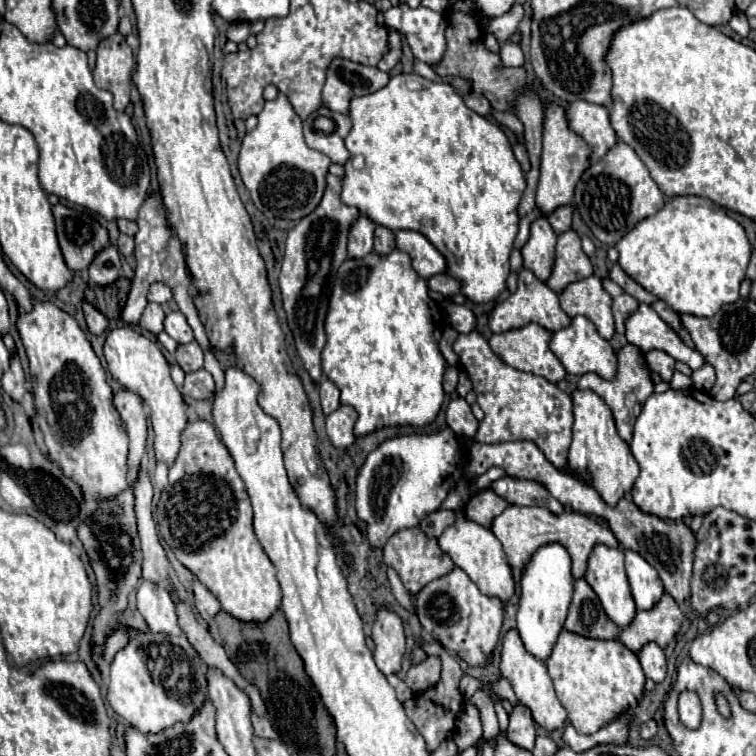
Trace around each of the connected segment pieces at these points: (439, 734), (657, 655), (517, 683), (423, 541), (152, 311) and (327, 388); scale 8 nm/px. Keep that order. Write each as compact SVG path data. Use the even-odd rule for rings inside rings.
M423 643L423 649L425 649L427 655L439 655L441 657L441 661L443 661L441 681L435 687L427 689L425 693L409 699L405 703L405 711L407 711L407 717L413 721L413 725L417 727L417 731L423 735L429 753L433 753L443 739L447 739L447 737L453 735L457 713L463 707L463 695L459 691L459 679L461 679L463 673L461 673L459 663L453 657L449 657L449 653L443 647L439 647L439 643Z
M647 643L641 653L639 653L639 661L643 665L643 671L645 671L645 677L647 679L653 679L655 683L661 683L665 679L665 673L667 673L667 661L665 661L665 655L663 655L663 649L655 643Z
M509 631L503 639L503 651L501 651L501 675L511 683L515 695L519 697L519 701L531 711L535 723L539 727L543 727L545 731L557 731L565 727L567 721L567 711L563 709L563 705L559 703L555 689L553 689L553 681L547 673L547 667L543 661L537 661L533 655L529 655L523 647L523 641L519 637L517 631Z
M409 527L403 531L397 531L395 535L391 535L391 539L385 543L383 547L383 559L389 567L393 567L399 573L399 579L403 581L407 593L411 595L411 603L413 603L413 611L416 608L416 595L433 579L439 579L443 575L447 575L451 569L455 569L455 563L451 561L449 555L445 555L435 537L427 537L419 527Z
M147 303L143 317L141 317L141 329L147 329L147 331L157 335L163 331L163 319L165 319L165 313L163 313L161 305Z
M323 379L319 383L319 395L321 395L321 409L325 415L333 413L339 407L339 389L329 379Z

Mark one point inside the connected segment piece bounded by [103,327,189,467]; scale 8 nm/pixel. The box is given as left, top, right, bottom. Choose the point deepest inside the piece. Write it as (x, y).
(136, 363)

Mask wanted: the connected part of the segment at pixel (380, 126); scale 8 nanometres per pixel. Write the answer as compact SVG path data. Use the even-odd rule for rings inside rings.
M395 75L387 87L383 87L383 91L377 91L375 95L365 95L365 97L355 97L351 101L351 109L349 109L349 117L353 121L353 127L345 139L345 147L351 153L351 159L345 165L345 179L343 179L343 193L341 199L347 205L353 205L359 209L361 215L365 215L367 219L371 219L377 225L383 225L387 229L411 229L411 231L419 231L421 235L425 235L435 249L445 257L447 261L447 269L445 275L459 279L461 281L461 293L473 301L473 303L489 303L495 301L499 297L501 291L505 291L507 287L507 277L509 277L509 255L513 249L513 241L517 235L517 225L519 225L519 215L517 215L517 205L521 201L523 189L525 189L525 175L521 171L521 165L517 163L511 145L505 137L505 133L501 131L499 125L491 123L489 119L477 115L475 111L467 109L461 95L455 93L455 89L451 85L445 83L433 83L427 81L423 77L415 77L411 75ZM355 159L361 159L361 167L355 167Z

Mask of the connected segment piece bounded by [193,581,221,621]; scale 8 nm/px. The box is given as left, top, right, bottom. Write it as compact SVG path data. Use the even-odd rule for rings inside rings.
M199 581L193 583L193 593L195 593L195 607L197 607L199 615L201 615L205 621L211 621L211 619L221 611L219 601L217 601Z

